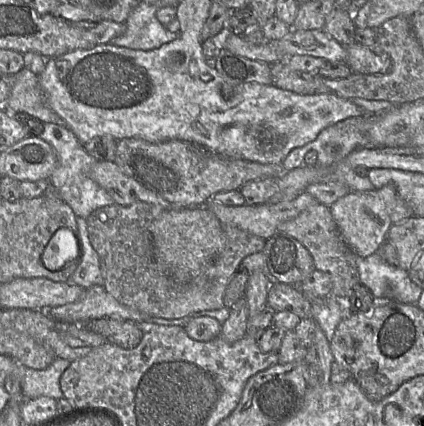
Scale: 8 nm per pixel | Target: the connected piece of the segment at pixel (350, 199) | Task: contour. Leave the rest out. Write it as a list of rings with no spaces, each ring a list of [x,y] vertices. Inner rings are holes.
[[[389,183],[381,189],[367,192],[349,191],[330,206],[330,212],[342,238],[358,257],[374,254],[386,242],[387,233],[393,225],[391,214],[396,199],[395,186]]]

